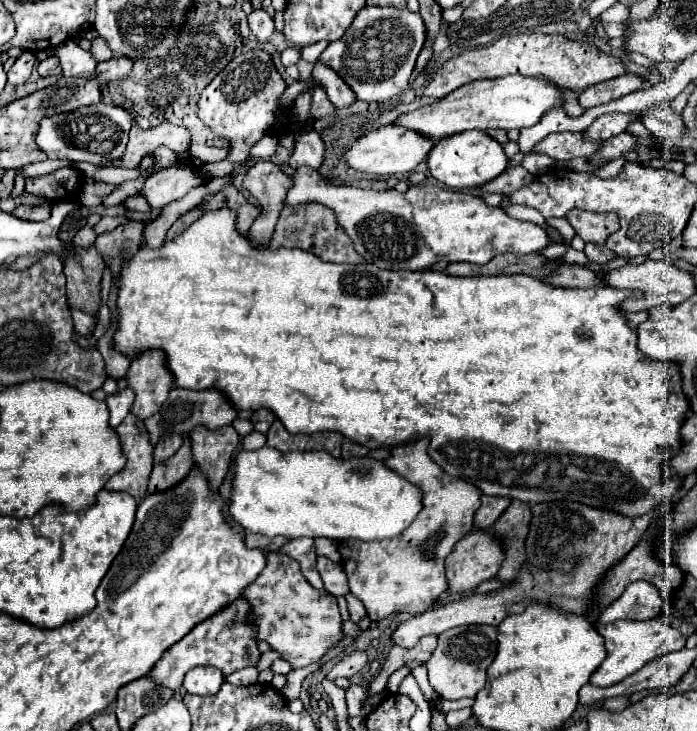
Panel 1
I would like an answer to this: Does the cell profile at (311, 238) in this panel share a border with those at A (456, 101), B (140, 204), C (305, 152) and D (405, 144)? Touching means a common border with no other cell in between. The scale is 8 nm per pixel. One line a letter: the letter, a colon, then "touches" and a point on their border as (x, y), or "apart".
A: apart
B: apart
C: apart
D: apart

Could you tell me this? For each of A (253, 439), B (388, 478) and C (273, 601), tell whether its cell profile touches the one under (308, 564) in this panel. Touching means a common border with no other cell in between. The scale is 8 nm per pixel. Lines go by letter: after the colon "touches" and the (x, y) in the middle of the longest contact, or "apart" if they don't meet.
A: apart
B: touches (301, 537)
C: touches (301, 571)

